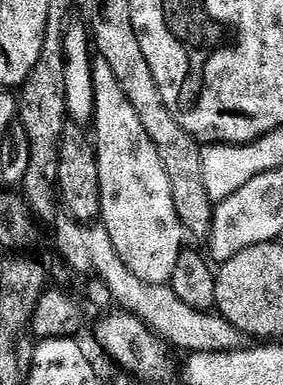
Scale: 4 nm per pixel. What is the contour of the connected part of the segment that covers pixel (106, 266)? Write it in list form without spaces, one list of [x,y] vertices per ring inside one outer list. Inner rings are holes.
[[[61,216],[55,220],[53,228],[56,228],[55,246],[64,260],[79,274],[105,280],[109,292],[113,292],[115,306],[120,311],[136,314],[176,351],[183,350],[187,354],[229,352],[244,345],[244,335],[222,314],[189,308],[189,304],[183,303],[170,285],[154,286],[145,284],[145,280],[137,280],[137,276],[129,272],[125,260],[117,256],[117,248],[113,248],[113,240],[109,240],[109,232],[102,224],[78,222],[73,217]]]

